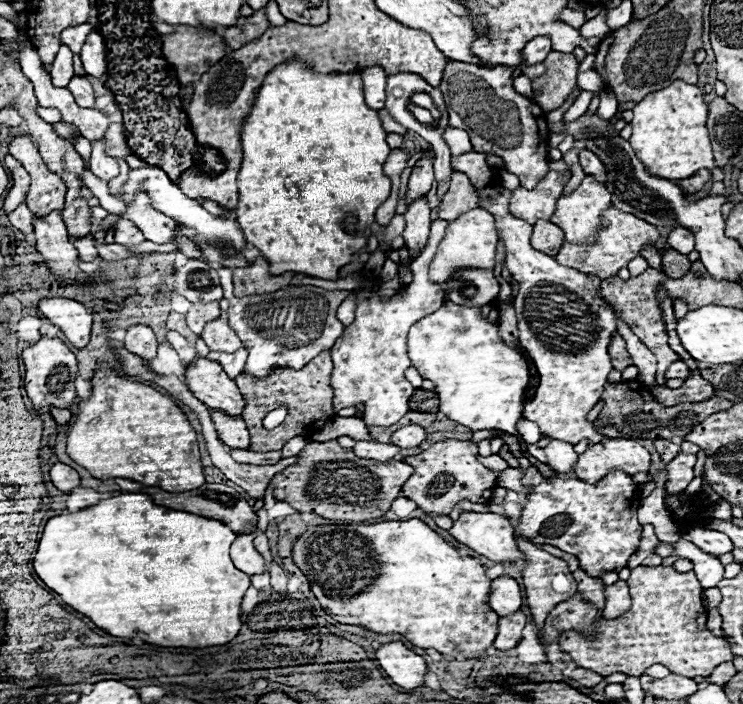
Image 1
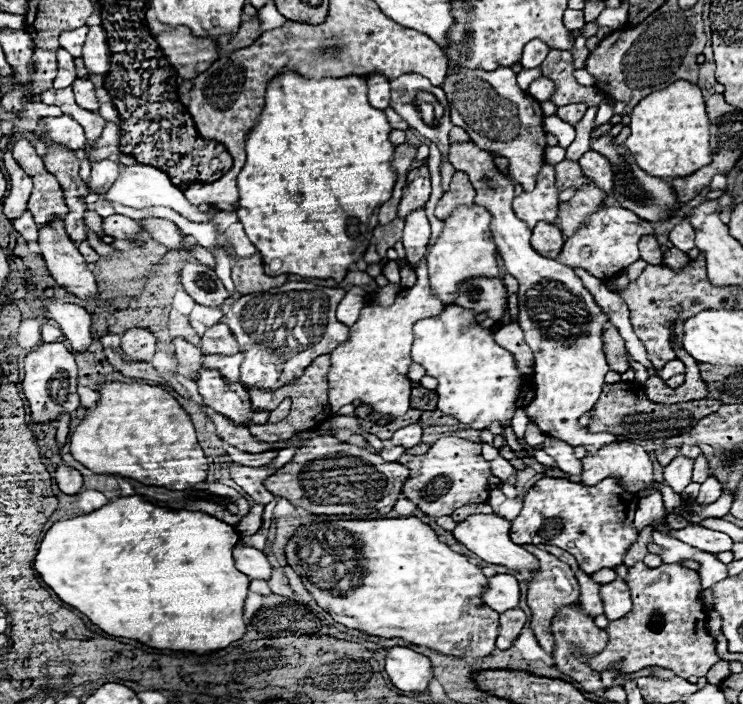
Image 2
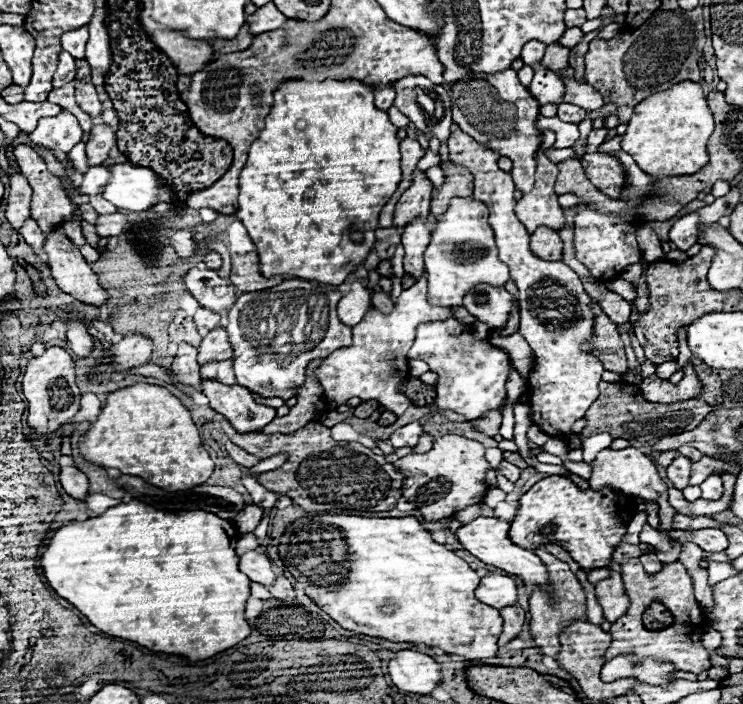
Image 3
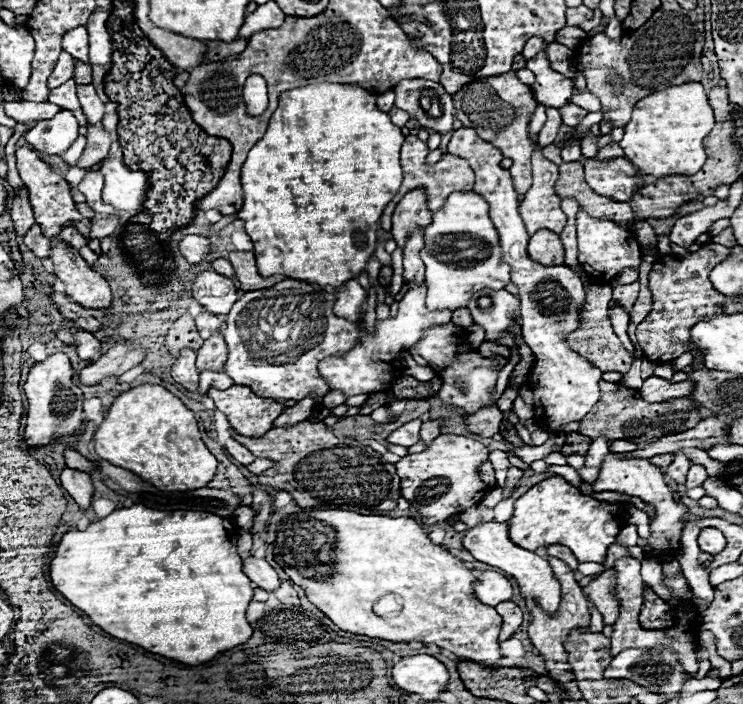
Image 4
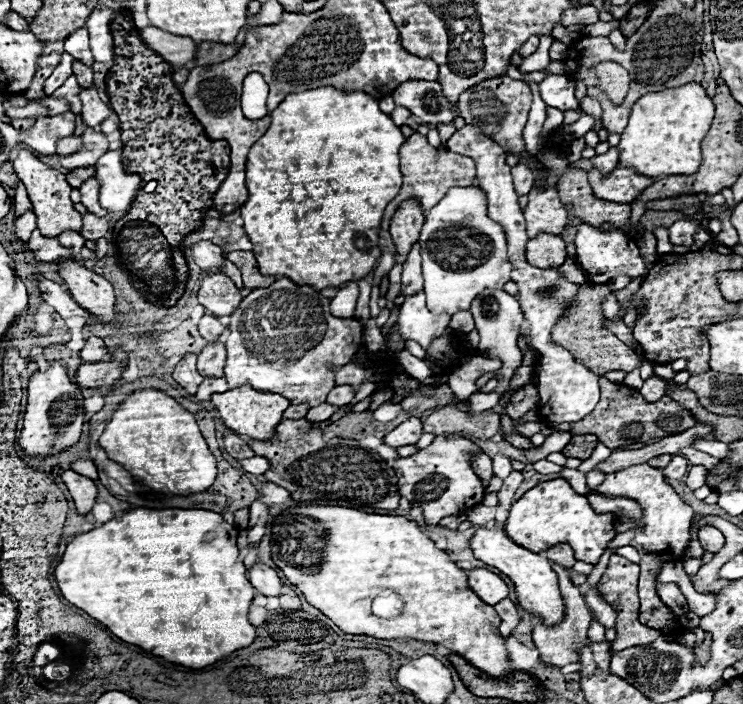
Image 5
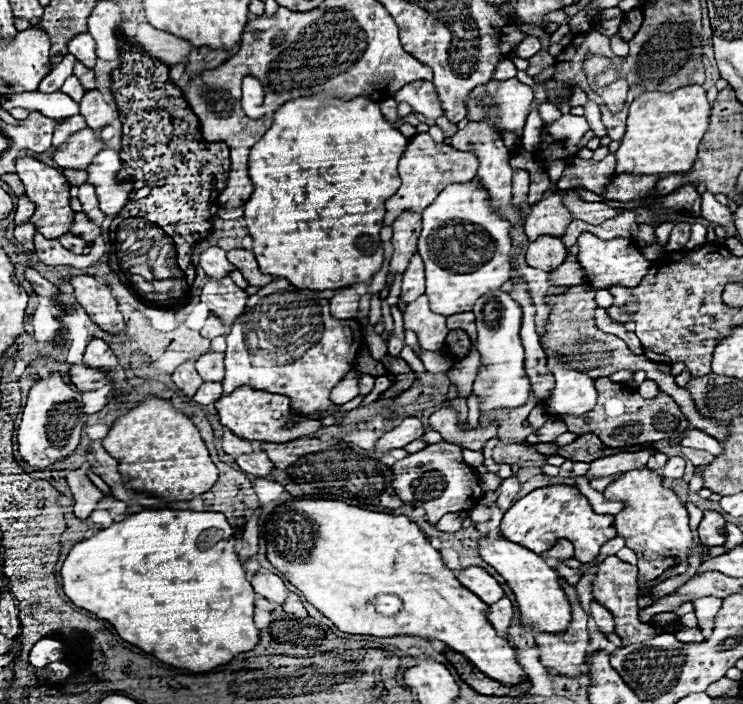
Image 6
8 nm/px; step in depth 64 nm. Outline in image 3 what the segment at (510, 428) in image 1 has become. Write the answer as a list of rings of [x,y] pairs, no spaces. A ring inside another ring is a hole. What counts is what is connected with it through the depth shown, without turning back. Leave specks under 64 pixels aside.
[[[454,318],[422,324],[418,326],[416,340],[408,356],[412,360],[424,360],[430,366],[430,372],[438,374],[438,408],[454,410],[466,420],[478,420],[488,410],[502,410],[502,400],[506,398],[506,378],[512,370],[510,358],[502,350],[492,348],[486,338],[474,340],[470,326],[460,324]]]

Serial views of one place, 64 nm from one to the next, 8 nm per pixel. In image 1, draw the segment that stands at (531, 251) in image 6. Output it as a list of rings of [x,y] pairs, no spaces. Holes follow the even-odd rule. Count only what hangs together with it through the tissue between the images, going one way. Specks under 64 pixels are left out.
[[[538,220],[534,224],[534,234],[532,234],[532,246],[540,252],[546,252],[548,256],[556,256],[558,248],[564,244],[564,232],[550,224],[548,220]]]

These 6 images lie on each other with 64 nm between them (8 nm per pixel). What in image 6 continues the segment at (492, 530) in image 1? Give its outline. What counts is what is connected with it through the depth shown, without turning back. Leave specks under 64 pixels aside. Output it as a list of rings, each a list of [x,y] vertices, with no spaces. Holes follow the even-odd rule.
[[[488,536],[480,538],[480,556],[506,580],[506,584],[512,588],[518,608],[520,608],[520,624],[530,630],[538,632],[550,632],[558,634],[564,632],[570,624],[572,608],[568,602],[566,592],[562,590],[558,582],[558,574],[554,568],[550,568],[542,556],[498,536],[496,540],[488,540]]]

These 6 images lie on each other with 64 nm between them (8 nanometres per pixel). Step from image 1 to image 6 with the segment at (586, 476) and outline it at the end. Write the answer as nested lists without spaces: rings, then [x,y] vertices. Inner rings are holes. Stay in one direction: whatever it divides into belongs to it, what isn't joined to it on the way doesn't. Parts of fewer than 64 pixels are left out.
[[[630,470],[614,480],[604,492],[606,500],[622,500],[624,508],[616,514],[618,536],[626,540],[626,546],[632,548],[642,560],[640,562],[640,580],[654,580],[666,568],[688,562],[690,550],[694,548],[694,534],[688,526],[688,510],[678,500],[678,496],[662,484],[662,476],[654,470]]]

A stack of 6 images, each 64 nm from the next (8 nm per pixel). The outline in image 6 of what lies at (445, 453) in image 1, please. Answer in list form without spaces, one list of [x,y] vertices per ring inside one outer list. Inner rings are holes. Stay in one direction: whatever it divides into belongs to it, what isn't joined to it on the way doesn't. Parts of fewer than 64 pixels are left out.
[[[452,442],[430,444],[420,452],[408,454],[402,460],[396,460],[392,466],[392,488],[400,500],[410,502],[416,508],[426,510],[426,520],[434,526],[444,514],[470,510],[478,504],[482,488],[472,466],[462,460],[462,446]]]

